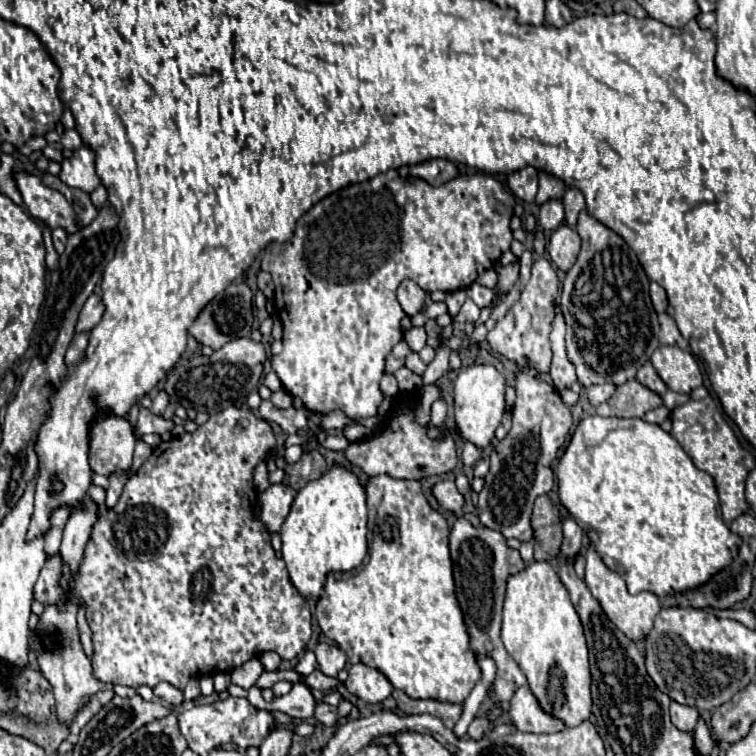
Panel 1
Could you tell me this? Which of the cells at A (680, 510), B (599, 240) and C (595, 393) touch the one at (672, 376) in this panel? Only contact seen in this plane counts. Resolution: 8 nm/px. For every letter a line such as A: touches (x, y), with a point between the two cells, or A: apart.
A: apart
B: touches (653, 352)
C: apart

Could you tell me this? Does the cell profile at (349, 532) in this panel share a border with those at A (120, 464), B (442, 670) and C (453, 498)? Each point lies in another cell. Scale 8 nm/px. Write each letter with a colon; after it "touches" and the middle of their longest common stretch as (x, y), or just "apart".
A: apart
B: touches (335, 571)
C: apart

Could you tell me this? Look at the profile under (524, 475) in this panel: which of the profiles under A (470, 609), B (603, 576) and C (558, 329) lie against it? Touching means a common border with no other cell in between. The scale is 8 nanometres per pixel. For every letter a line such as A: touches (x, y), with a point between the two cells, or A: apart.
A: touches (489, 527)
B: apart
C: touches (552, 384)

